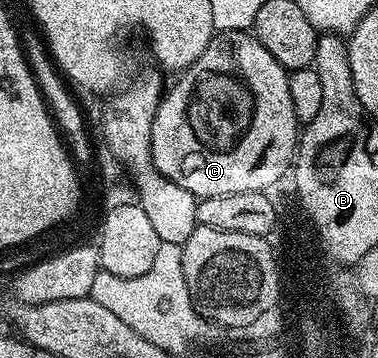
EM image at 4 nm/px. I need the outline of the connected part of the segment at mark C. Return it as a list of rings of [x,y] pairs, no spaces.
[[[221,31],[214,36],[209,46],[199,59],[195,59],[193,65],[185,69],[180,74],[181,77],[173,86],[168,86],[167,92],[162,96],[157,114],[151,127],[151,147],[153,153],[153,166],[159,170],[171,183],[179,183],[187,191],[191,191],[194,197],[210,197],[211,195],[231,195],[232,193],[242,193],[243,191],[262,191],[272,190],[272,185],[280,179],[281,176],[288,174],[291,169],[291,162],[294,160],[297,152],[297,142],[299,140],[299,122],[295,115],[295,107],[291,107],[291,91],[289,90],[289,73],[259,43],[256,37],[245,31]]]

